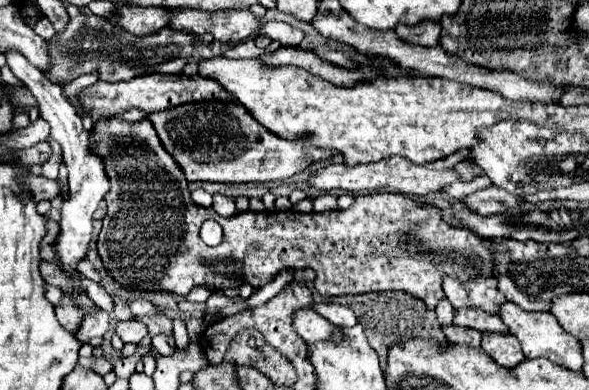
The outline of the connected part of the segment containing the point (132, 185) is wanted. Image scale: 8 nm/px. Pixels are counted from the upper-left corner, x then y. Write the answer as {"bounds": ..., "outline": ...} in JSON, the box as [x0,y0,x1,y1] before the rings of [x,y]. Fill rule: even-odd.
{"bounds":[90,117,494,309],"outline":[[[110,117],[110,119],[100,119],[94,123],[94,129],[90,131],[90,153],[98,155],[104,159],[104,171],[106,171],[106,177],[110,181],[110,191],[106,193],[104,201],[108,203],[108,213],[102,221],[102,231],[100,231],[100,237],[98,237],[98,253],[104,261],[104,267],[106,271],[124,287],[134,287],[138,291],[168,291],[168,293],[176,293],[176,295],[188,295],[192,287],[196,285],[206,285],[206,287],[214,287],[216,291],[224,291],[228,287],[234,287],[238,289],[244,281],[250,283],[252,287],[262,287],[266,285],[268,281],[272,281],[280,271],[284,269],[304,269],[304,267],[310,267],[316,271],[316,291],[322,295],[322,297],[334,297],[334,295],[358,295],[358,293],[368,293],[368,291],[410,291],[412,295],[416,295],[418,299],[422,299],[430,309],[434,309],[438,305],[438,301],[444,297],[444,291],[442,291],[442,275],[454,275],[456,279],[460,281],[466,281],[470,279],[472,275],[478,275],[478,273],[484,273],[484,275],[492,275],[492,267],[494,267],[494,255],[490,251],[490,241],[488,239],[480,239],[478,235],[474,235],[472,231],[468,229],[456,229],[452,225],[448,225],[442,215],[440,215],[440,209],[436,207],[418,207],[414,199],[410,199],[408,195],[400,195],[400,193],[372,193],[372,195],[360,195],[356,197],[354,205],[346,211],[324,211],[324,213],[296,213],[296,211],[262,211],[262,213],[254,213],[254,211],[244,211],[244,213],[236,213],[234,217],[220,217],[216,211],[206,209],[206,207],[198,207],[196,203],[192,203],[190,199],[190,191],[188,191],[188,183],[180,171],[180,167],[174,163],[172,155],[166,153],[166,149],[162,147],[162,143],[158,141],[158,135],[152,127],[152,123],[148,119],[142,119],[138,123],[132,123],[132,121],[126,121],[122,117]],[[206,219],[214,219],[222,225],[224,229],[224,237],[222,237],[222,243],[218,247],[208,247],[198,231],[200,231],[200,225],[206,221]]]}

